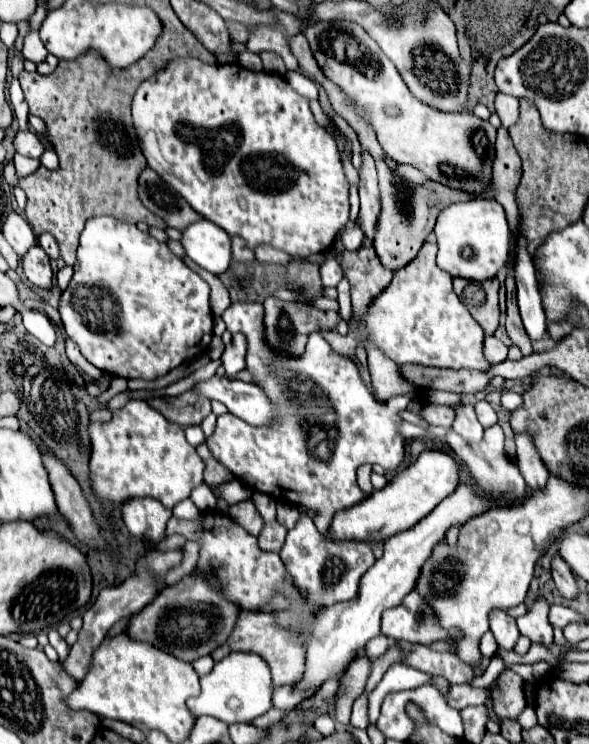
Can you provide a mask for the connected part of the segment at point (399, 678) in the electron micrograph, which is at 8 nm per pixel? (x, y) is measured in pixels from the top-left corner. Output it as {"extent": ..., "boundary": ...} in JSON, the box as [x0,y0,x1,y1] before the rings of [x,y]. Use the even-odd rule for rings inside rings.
{"extent":[368,664,430,723],"boundary":[[[392,664],[388,668],[388,672],[384,674],[384,678],[380,680],[380,684],[376,686],[376,690],[368,696],[370,704],[368,704],[368,720],[369,723],[376,723],[378,714],[380,714],[380,704],[382,698],[392,692],[392,690],[406,690],[406,688],[418,688],[422,684],[428,684],[430,676],[422,674],[406,664]]]}

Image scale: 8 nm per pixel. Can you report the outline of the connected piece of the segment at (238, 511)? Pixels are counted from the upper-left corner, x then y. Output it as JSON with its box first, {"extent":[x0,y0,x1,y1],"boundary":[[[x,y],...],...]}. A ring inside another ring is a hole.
{"extent":[230,498,264,534],"boundary":[[[252,498],[234,504],[234,506],[230,508],[230,518],[232,518],[234,522],[242,524],[242,526],[244,526],[248,532],[252,532],[252,534],[260,534],[260,530],[262,530],[264,526],[264,521],[260,514],[258,514]]]}

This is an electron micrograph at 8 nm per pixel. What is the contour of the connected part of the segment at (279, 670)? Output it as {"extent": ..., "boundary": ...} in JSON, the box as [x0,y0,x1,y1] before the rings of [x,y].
{"extent":[212,608,306,688],"boundary":[[[264,608],[258,614],[242,610],[238,614],[238,622],[236,622],[232,636],[228,638],[226,644],[222,644],[218,650],[212,652],[212,658],[222,660],[224,656],[228,656],[232,652],[254,652],[268,662],[272,680],[276,680],[276,688],[280,688],[280,686],[292,684],[294,680],[298,680],[302,676],[302,672],[304,672],[304,648],[302,646],[304,644],[300,644],[300,642],[304,642],[306,638],[300,638],[300,634],[294,634],[294,638],[292,638],[290,632],[276,628],[268,614],[270,612],[264,612]]]}

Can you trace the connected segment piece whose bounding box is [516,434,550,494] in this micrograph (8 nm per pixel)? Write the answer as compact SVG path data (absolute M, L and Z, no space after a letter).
M518 434L516 436L516 452L518 452L518 468L528 484L528 490L534 494L534 492L540 492L546 488L548 484L548 478L550 478L550 472L546 470L546 466L542 464L540 460L540 454L536 452L532 440L528 434Z

